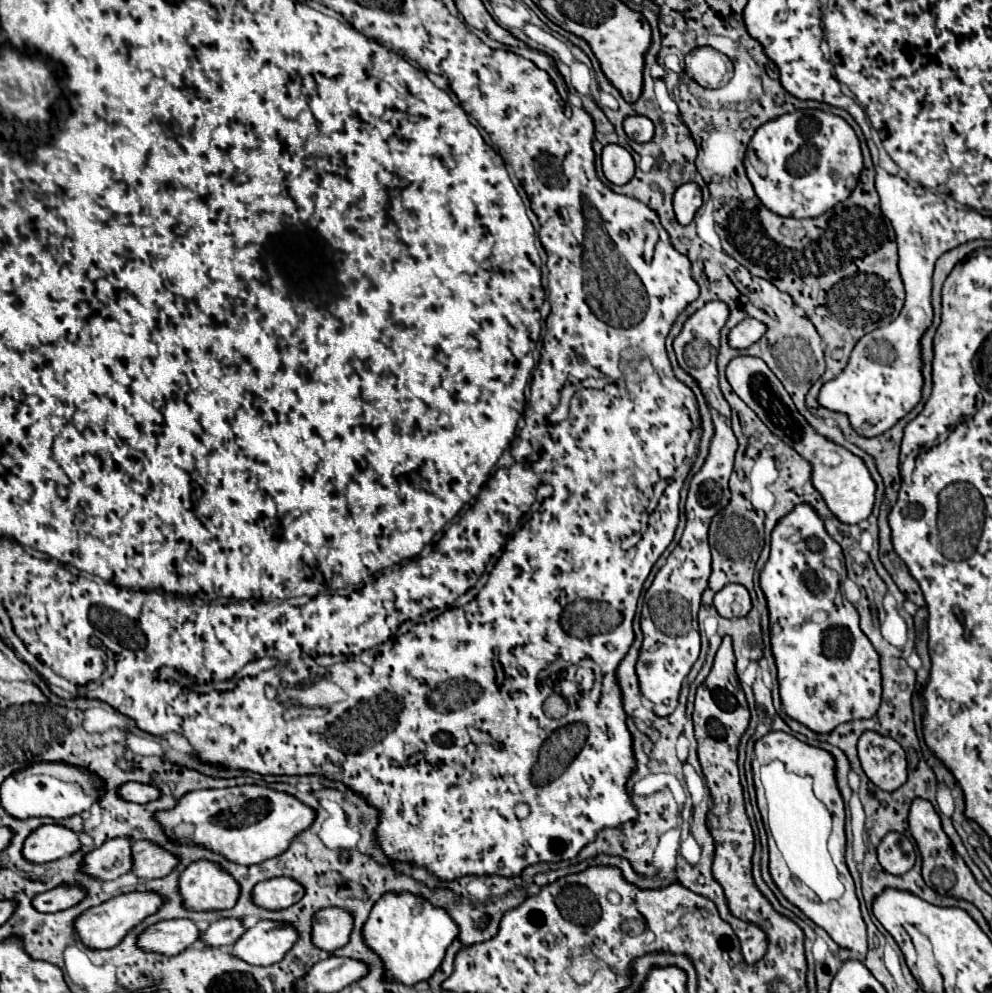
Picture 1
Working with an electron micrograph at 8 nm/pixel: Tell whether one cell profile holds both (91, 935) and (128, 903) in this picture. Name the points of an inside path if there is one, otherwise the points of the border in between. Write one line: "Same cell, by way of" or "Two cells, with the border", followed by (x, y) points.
Same cell, by way of (112, 920)

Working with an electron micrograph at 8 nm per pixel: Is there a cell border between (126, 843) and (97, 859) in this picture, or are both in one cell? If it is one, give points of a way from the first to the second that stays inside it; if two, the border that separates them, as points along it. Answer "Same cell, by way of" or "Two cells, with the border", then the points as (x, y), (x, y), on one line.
Same cell, by way of (111, 850)

